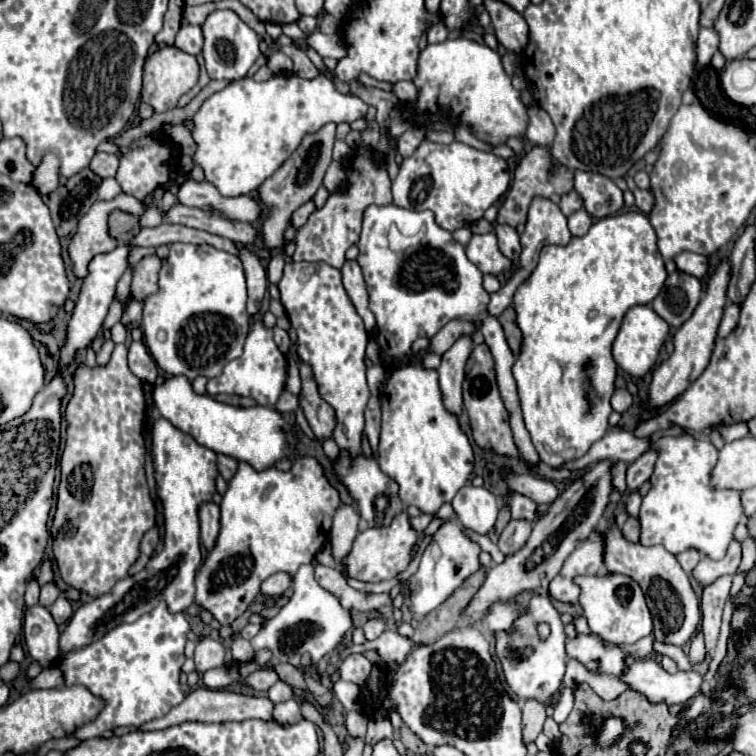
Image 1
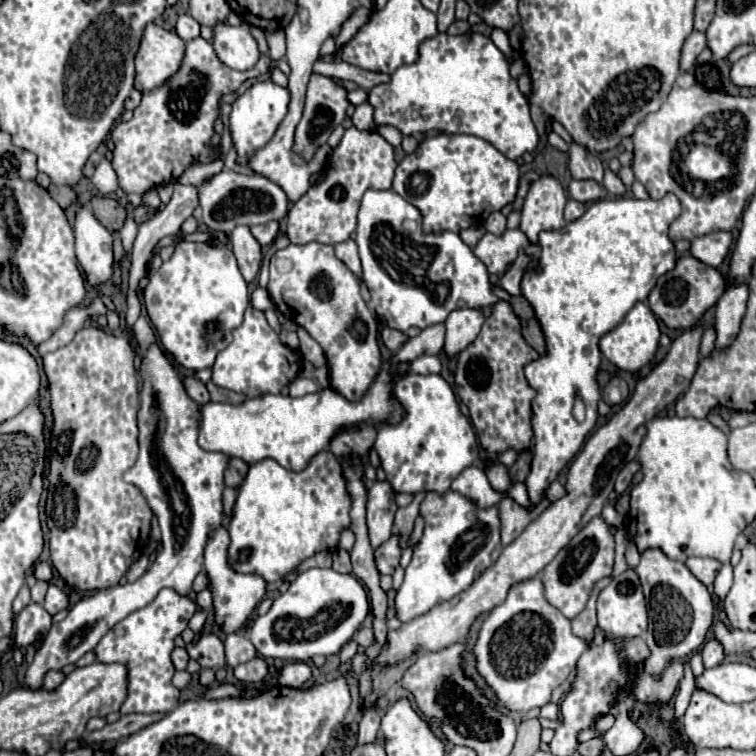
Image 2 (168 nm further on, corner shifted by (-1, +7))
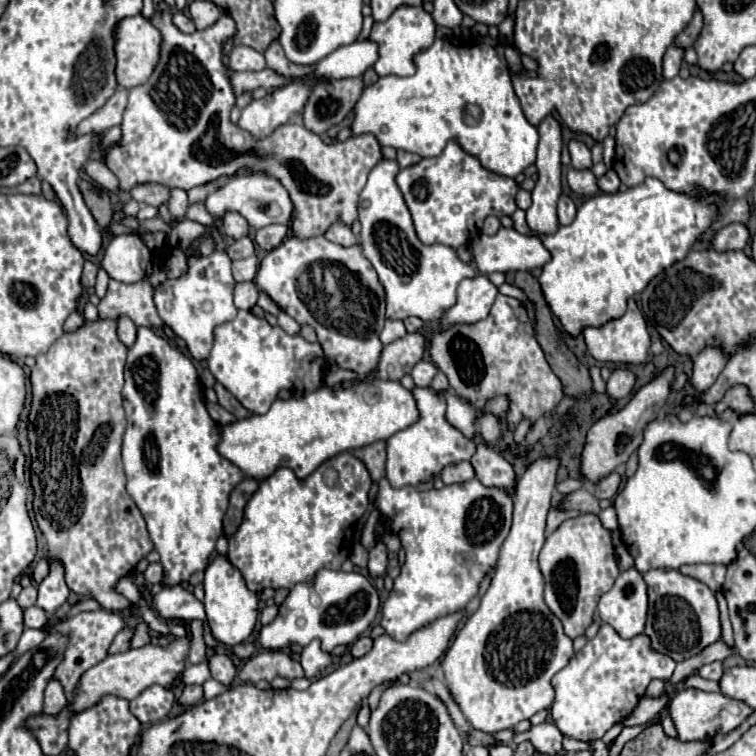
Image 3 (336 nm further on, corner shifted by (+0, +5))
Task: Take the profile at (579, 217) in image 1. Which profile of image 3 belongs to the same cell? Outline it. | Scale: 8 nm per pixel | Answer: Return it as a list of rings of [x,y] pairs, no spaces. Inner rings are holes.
[[[561,195],[559,205],[557,205],[559,223],[561,223],[561,225],[569,225],[569,223],[575,219],[575,213],[577,213],[577,207],[575,207],[573,199],[571,199],[571,197],[567,197],[567,195]]]

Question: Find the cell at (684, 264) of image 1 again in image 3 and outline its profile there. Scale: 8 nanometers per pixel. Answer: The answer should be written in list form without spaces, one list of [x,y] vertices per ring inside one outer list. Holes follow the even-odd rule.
[[[731,223],[715,233],[715,237],[711,239],[711,249],[719,251],[719,253],[737,251],[747,245],[747,239],[749,239],[747,227],[743,223]]]

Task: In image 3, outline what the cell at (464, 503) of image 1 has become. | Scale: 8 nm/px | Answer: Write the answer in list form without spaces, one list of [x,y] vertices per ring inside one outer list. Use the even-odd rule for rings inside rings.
[[[469,461],[453,465],[453,467],[445,467],[445,471],[441,471],[441,479],[445,485],[453,485],[453,483],[467,483],[471,479],[475,479],[475,471],[473,465]]]

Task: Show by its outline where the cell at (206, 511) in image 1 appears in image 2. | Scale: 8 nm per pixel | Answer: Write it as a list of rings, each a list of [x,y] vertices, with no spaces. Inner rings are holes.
[[[220,527],[210,535],[210,541],[204,551],[204,571],[210,581],[210,591],[214,599],[214,621],[222,627],[224,633],[236,633],[242,627],[246,627],[250,615],[260,605],[260,601],[266,595],[266,581],[258,575],[242,575],[230,569],[230,563],[226,561],[226,549],[230,545],[228,531]]]

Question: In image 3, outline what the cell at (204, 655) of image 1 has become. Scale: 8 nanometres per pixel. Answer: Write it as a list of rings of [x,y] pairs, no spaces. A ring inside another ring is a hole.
[[[213,653],[209,657],[209,669],[211,669],[213,679],[217,679],[219,683],[223,683],[227,687],[231,685],[233,677],[235,677],[235,665],[233,665],[229,655],[225,655],[225,653]]]

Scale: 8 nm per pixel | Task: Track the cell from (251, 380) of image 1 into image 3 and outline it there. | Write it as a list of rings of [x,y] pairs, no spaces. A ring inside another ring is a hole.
[[[239,311],[233,321],[219,325],[213,337],[209,371],[251,413],[265,413],[281,389],[315,391],[323,385],[327,357],[321,345],[309,343],[301,335],[287,335],[251,311]]]

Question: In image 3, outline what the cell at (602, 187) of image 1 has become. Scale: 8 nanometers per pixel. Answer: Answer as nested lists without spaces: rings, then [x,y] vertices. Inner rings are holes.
[[[571,141],[569,143],[569,153],[571,153],[571,167],[573,169],[591,169],[593,167],[591,151],[587,149],[585,143]]]

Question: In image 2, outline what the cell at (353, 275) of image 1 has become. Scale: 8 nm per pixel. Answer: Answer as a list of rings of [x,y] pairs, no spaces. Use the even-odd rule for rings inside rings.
[[[346,239],[346,241],[338,243],[338,245],[334,245],[334,249],[336,249],[336,257],[342,259],[342,261],[350,267],[350,271],[352,271],[354,275],[362,277],[362,267],[360,267],[360,257],[358,257],[358,247],[356,247],[354,239]]]

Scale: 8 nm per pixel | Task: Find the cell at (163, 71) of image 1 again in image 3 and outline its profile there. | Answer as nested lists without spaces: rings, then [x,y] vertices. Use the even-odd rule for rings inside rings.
[[[143,15],[121,21],[121,27],[117,27],[117,83],[119,87],[133,89],[149,81],[161,57],[161,43],[163,43],[163,37],[159,29],[153,27]]]

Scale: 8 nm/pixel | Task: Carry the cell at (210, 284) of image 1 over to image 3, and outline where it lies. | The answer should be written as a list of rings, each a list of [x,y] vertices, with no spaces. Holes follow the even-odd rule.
[[[225,251],[211,255],[189,255],[187,271],[177,279],[165,279],[155,287],[155,307],[159,317],[171,331],[185,341],[189,355],[195,361],[205,361],[213,345],[213,329],[229,319],[235,319],[237,307],[233,305],[235,279],[231,275],[231,259]]]

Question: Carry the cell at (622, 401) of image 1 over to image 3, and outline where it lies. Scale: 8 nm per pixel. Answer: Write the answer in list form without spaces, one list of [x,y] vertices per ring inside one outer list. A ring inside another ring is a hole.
[[[615,369],[607,381],[607,395],[615,401],[627,397],[635,385],[635,375],[627,369]]]

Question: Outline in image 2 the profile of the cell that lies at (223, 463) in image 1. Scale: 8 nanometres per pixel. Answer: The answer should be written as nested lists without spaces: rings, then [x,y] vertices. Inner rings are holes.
[[[230,459],[230,465],[226,469],[226,485],[232,489],[238,489],[238,485],[242,485],[242,477],[246,477],[246,469],[250,465],[242,459]]]

